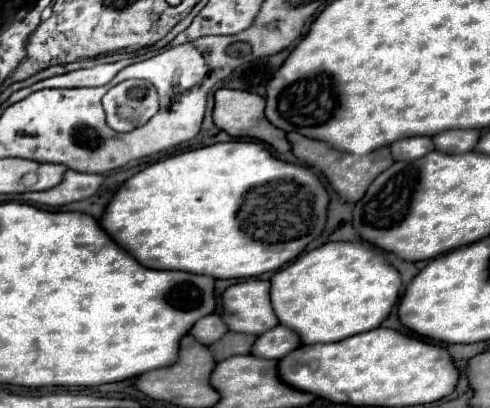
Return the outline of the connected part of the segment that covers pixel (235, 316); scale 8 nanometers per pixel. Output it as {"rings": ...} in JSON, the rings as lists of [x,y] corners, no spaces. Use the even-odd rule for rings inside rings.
{"rings":[[[246,279],[228,287],[222,295],[224,323],[230,331],[262,335],[278,325],[278,317],[270,307],[270,283],[262,279]]]}

